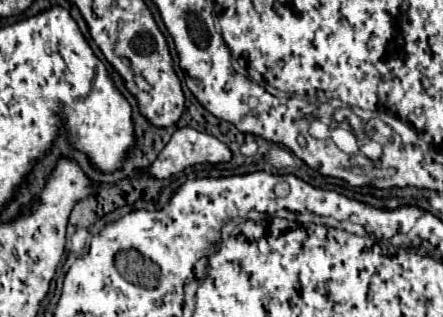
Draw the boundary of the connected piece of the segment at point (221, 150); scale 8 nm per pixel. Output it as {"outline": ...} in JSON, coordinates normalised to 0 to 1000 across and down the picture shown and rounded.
{"outline":[[[431,401],[402,407],[386,445],[359,483],[350,514],[334,530],[334,552],[357,565],[381,565],[449,514],[517,514],[521,470],[490,432],[467,420],[442,420]]]}

